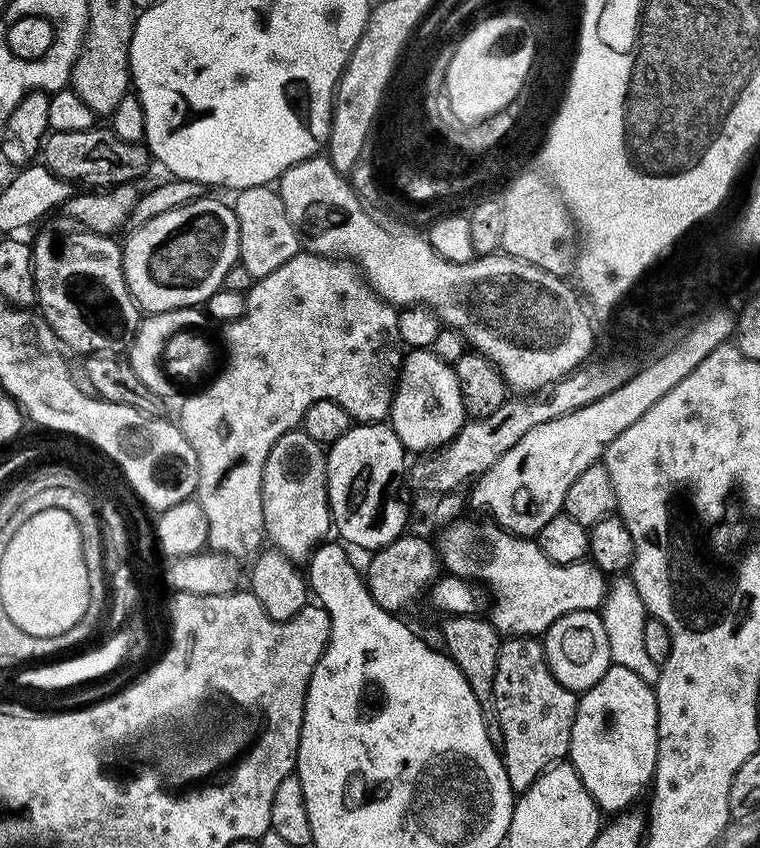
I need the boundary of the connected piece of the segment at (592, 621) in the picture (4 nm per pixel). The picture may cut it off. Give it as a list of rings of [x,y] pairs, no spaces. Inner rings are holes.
[[[599,611],[571,612],[548,627],[543,633],[544,659],[552,676],[563,688],[583,694],[598,683],[613,665],[610,642],[606,638],[604,617]]]

